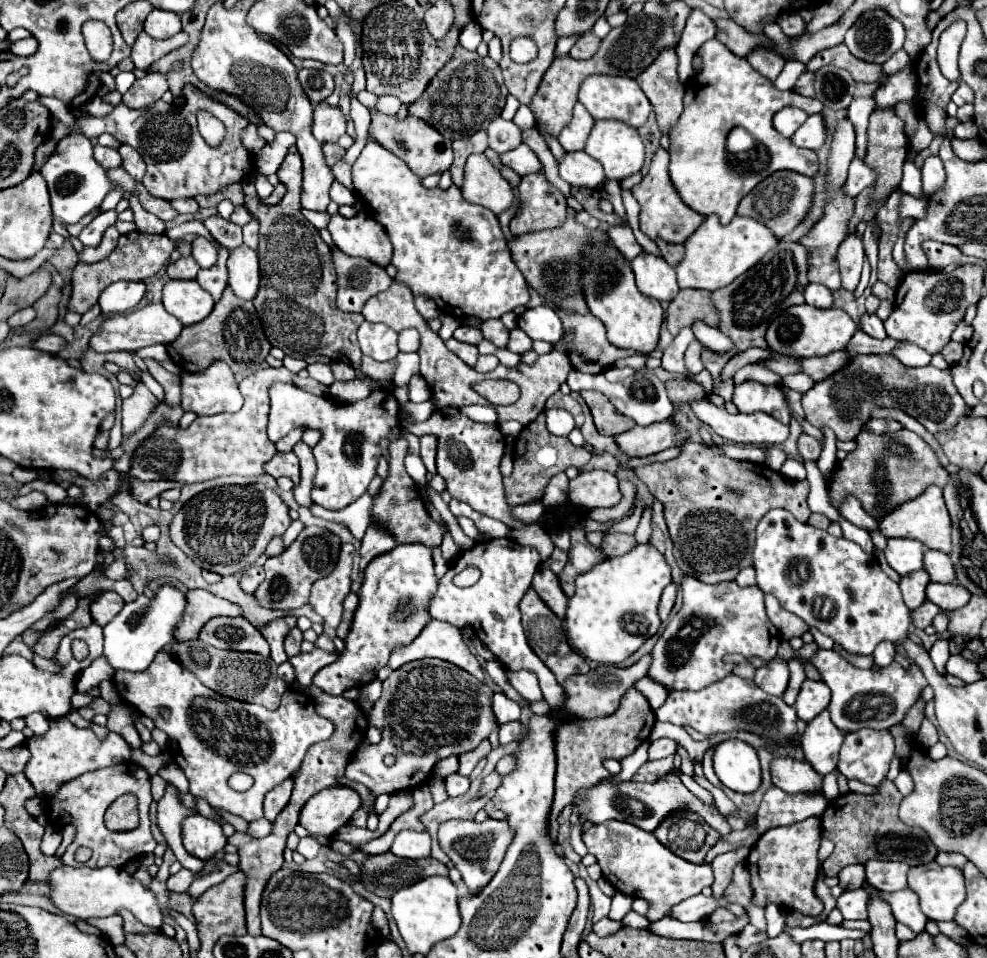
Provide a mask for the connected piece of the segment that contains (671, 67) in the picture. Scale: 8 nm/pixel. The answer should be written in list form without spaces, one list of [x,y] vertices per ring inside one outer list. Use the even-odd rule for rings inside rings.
[[[675,46],[665,48],[655,62],[635,78],[645,96],[649,98],[661,132],[669,132],[683,112],[685,86],[677,76]]]

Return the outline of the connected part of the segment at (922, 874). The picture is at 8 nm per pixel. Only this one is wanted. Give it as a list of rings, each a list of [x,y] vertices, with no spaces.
[[[937,862],[913,866],[913,868],[909,870],[907,884],[909,884],[909,888],[919,896],[921,910],[923,910],[923,914],[925,914],[929,920],[953,920],[955,910],[957,910],[959,904],[965,900],[963,874],[961,874],[959,868],[953,868],[953,866],[939,866]]]

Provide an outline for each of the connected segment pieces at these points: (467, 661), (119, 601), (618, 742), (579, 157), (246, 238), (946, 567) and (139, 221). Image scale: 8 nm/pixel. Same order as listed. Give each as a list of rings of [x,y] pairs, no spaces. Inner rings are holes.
[[[433,620],[431,624],[427,624],[419,634],[419,638],[411,642],[411,646],[405,646],[405,650],[395,650],[395,654],[391,654],[387,666],[395,670],[407,662],[421,660],[421,658],[439,658],[451,662],[463,668],[465,672],[473,674],[475,678],[483,680],[483,670],[477,658],[465,646],[459,628],[451,626],[449,622]]]
[[[103,592],[103,596],[99,596],[93,604],[91,604],[91,614],[95,624],[105,626],[107,622],[111,622],[111,618],[115,614],[119,614],[119,610],[125,606],[123,598],[115,592]]]
[[[631,688],[623,696],[623,702],[615,714],[611,714],[607,718],[599,718],[599,720],[583,720],[579,724],[565,722],[563,726],[559,726],[559,734],[555,734],[555,740],[561,740],[561,744],[557,744],[555,798],[551,804],[551,814],[549,814],[551,838],[557,838],[557,830],[559,830],[557,818],[559,818],[561,810],[575,802],[579,790],[589,790],[611,776],[607,772],[607,768],[603,766],[603,760],[607,760],[607,758],[621,760],[621,758],[633,754],[635,748],[649,738],[653,724],[655,724],[655,716],[653,716],[653,710],[651,710],[647,698],[639,690]]]
[[[583,150],[579,152],[565,152],[559,160],[559,176],[567,180],[571,186],[577,188],[599,188],[605,182],[603,168],[597,160],[593,160]]]
[[[251,220],[249,224],[243,226],[243,242],[251,250],[257,250],[257,234],[259,234],[259,222],[257,220]]]
[[[925,550],[923,566],[925,566],[925,570],[929,570],[931,582],[953,582],[955,580],[955,570],[945,552]]]
[[[131,196],[129,202],[131,202],[131,208],[135,212],[135,226],[137,226],[137,230],[151,232],[151,234],[153,232],[165,232],[165,222],[161,218],[157,218],[157,216],[149,214],[147,210],[143,210],[135,196]]]

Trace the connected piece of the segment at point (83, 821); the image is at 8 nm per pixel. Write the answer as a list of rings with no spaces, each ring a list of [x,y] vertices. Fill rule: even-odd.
[[[123,762],[123,764],[115,764],[115,766],[107,766],[107,768],[99,768],[99,770],[81,774],[79,778],[63,782],[61,788],[53,796],[47,796],[43,802],[45,802],[43,804],[45,814],[55,828],[63,828],[67,824],[73,824],[77,828],[73,842],[67,846],[67,850],[63,854],[63,862],[69,866],[79,866],[73,858],[73,854],[79,846],[89,846],[93,850],[91,860],[85,864],[89,868],[101,868],[101,866],[123,868],[125,864],[135,862],[139,856],[151,854],[157,846],[157,842],[151,834],[151,828],[149,828],[149,804],[151,804],[149,774],[135,762]],[[127,792],[133,792],[139,800],[141,822],[129,834],[109,832],[103,824],[103,814],[115,798],[119,798],[121,794],[127,794]]]

